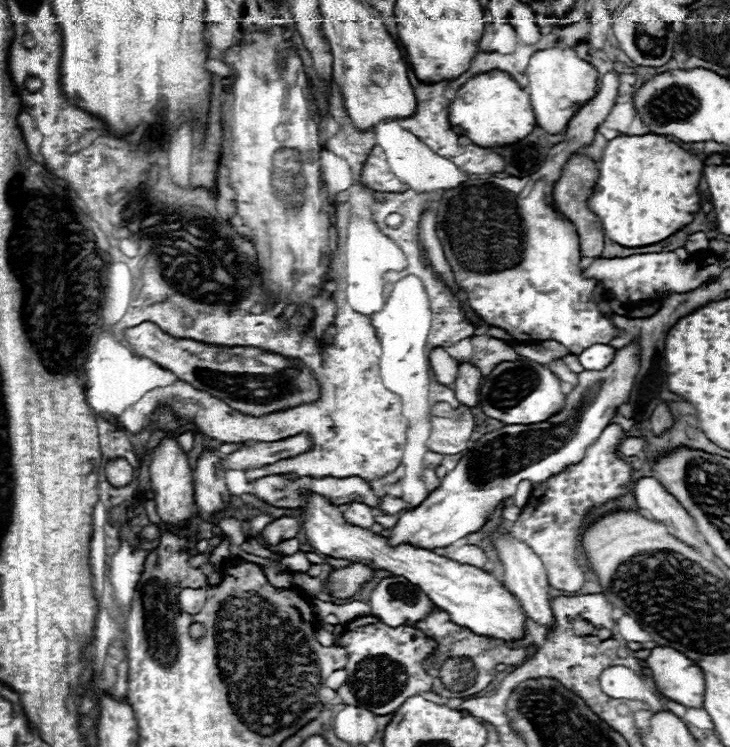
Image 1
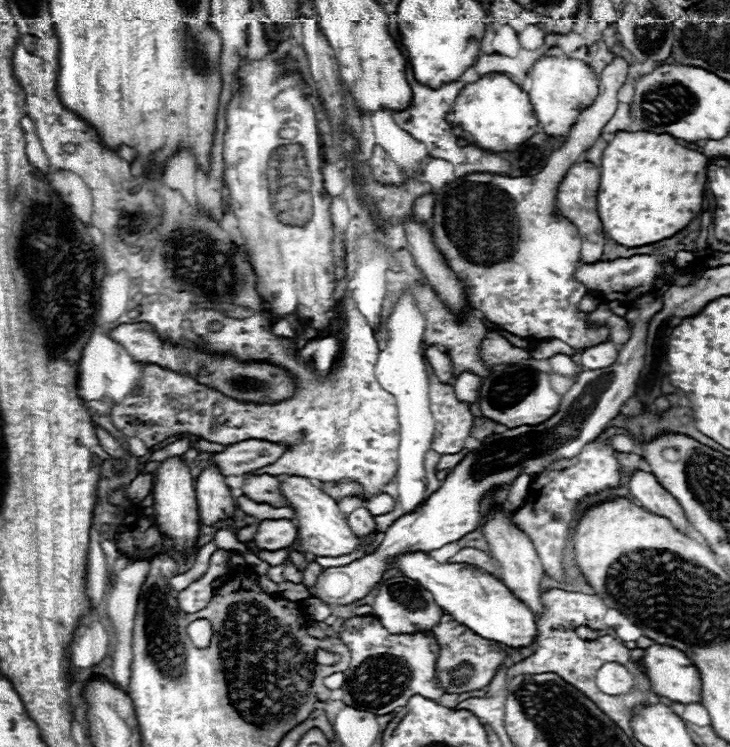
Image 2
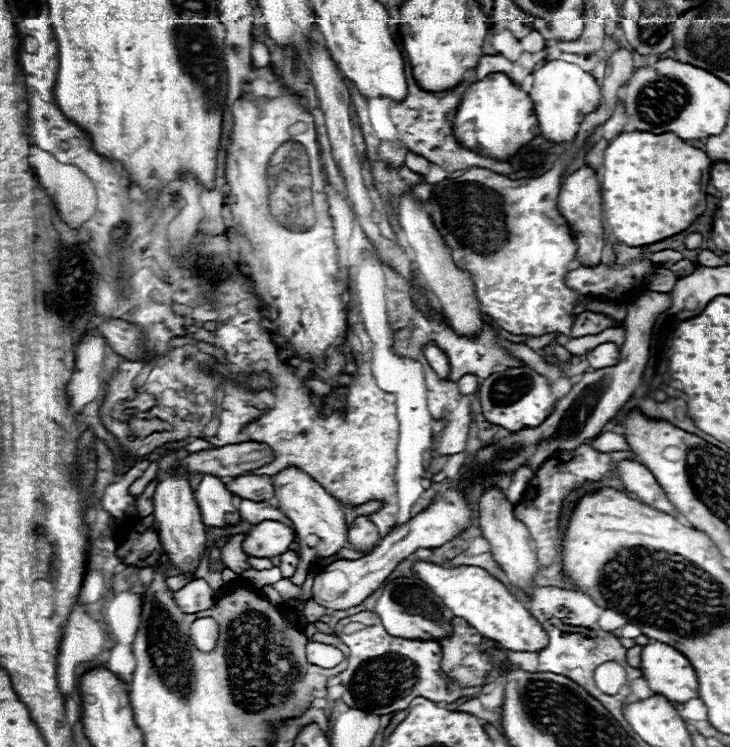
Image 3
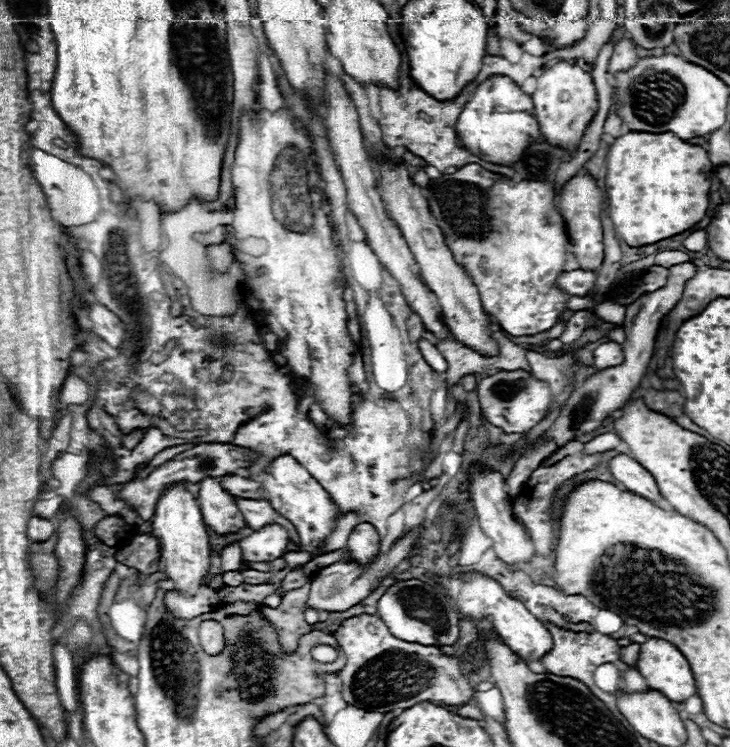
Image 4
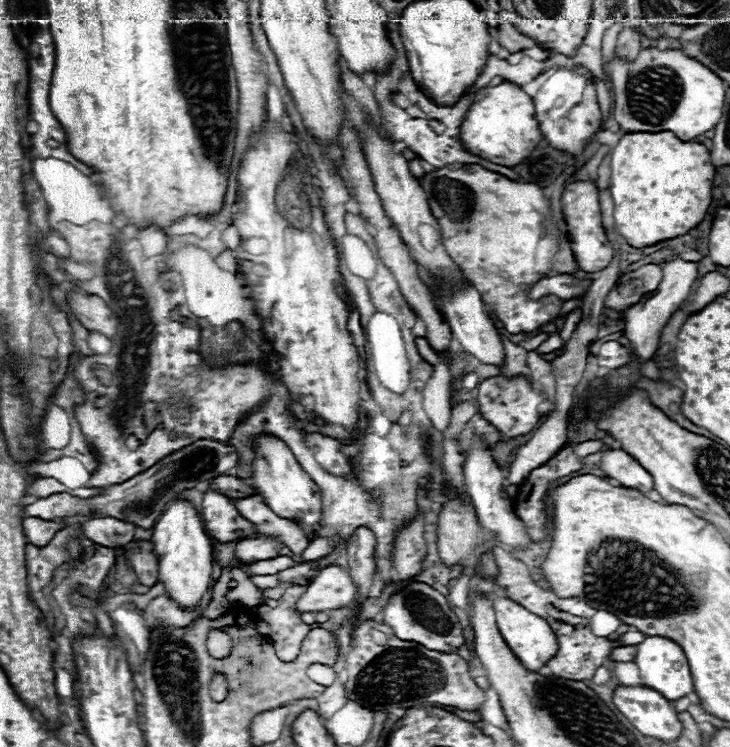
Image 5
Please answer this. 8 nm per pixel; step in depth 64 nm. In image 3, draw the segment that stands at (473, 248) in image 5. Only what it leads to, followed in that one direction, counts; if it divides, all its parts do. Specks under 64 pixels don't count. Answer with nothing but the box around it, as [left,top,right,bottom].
[428,48,632,336]

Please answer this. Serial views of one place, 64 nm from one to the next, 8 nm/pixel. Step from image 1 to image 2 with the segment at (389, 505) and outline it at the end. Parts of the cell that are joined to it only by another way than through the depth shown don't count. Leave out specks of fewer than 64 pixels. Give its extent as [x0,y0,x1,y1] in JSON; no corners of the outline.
[366,494,396,516]

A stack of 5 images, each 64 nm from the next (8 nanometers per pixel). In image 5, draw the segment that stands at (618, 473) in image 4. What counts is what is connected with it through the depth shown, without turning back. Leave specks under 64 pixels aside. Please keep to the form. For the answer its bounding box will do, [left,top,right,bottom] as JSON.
[600,448,654,494]

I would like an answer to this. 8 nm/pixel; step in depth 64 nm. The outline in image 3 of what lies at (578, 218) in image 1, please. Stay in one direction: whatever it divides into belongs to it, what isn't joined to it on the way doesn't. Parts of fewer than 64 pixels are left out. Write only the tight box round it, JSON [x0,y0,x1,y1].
[558,166,604,266]

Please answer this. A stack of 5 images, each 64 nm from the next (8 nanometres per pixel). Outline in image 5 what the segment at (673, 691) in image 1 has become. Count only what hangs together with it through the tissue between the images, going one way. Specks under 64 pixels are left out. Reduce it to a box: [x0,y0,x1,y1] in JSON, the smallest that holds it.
[634,636,694,700]

